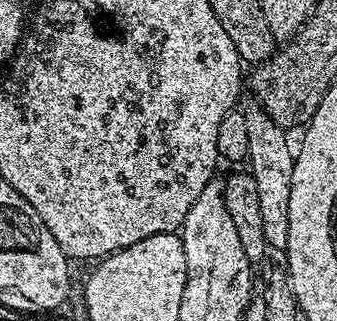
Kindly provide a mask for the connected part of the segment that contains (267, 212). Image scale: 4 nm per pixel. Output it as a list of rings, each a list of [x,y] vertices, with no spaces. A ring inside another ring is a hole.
[[[245,99],[242,111],[246,118],[246,135],[250,137],[250,150],[246,161],[247,171],[252,173],[254,186],[258,186],[258,202],[262,213],[262,234],[274,253],[283,253],[288,247],[290,234],[290,178],[294,178],[294,148],[288,145],[289,133],[255,99]]]

